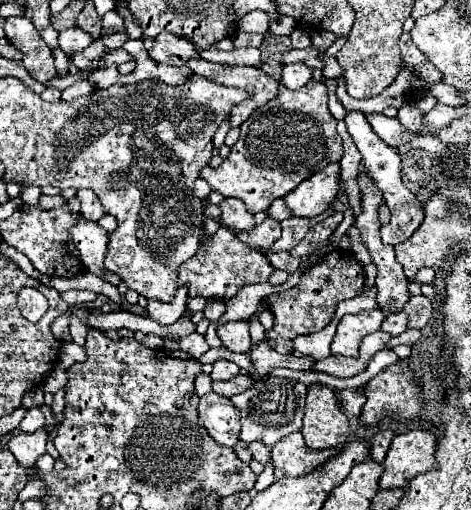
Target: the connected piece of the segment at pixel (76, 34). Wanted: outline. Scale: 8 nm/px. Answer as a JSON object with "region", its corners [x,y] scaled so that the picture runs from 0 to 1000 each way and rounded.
{"region":[[[144,55],[144,59],[127,63],[123,86],[136,106],[157,110],[195,86],[195,71],[187,63],[178,63],[174,55]]]}

